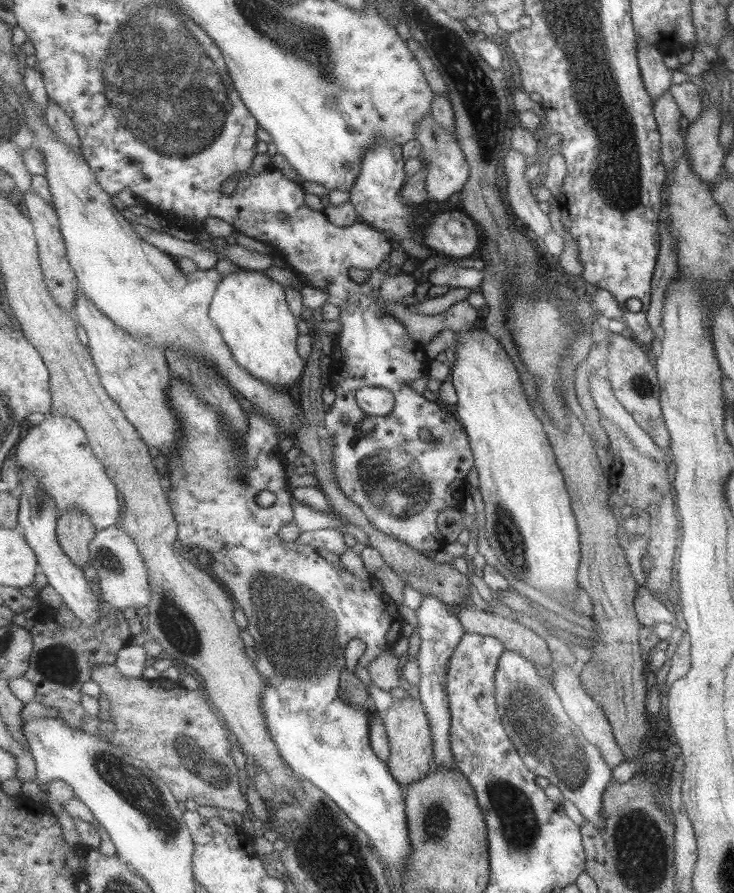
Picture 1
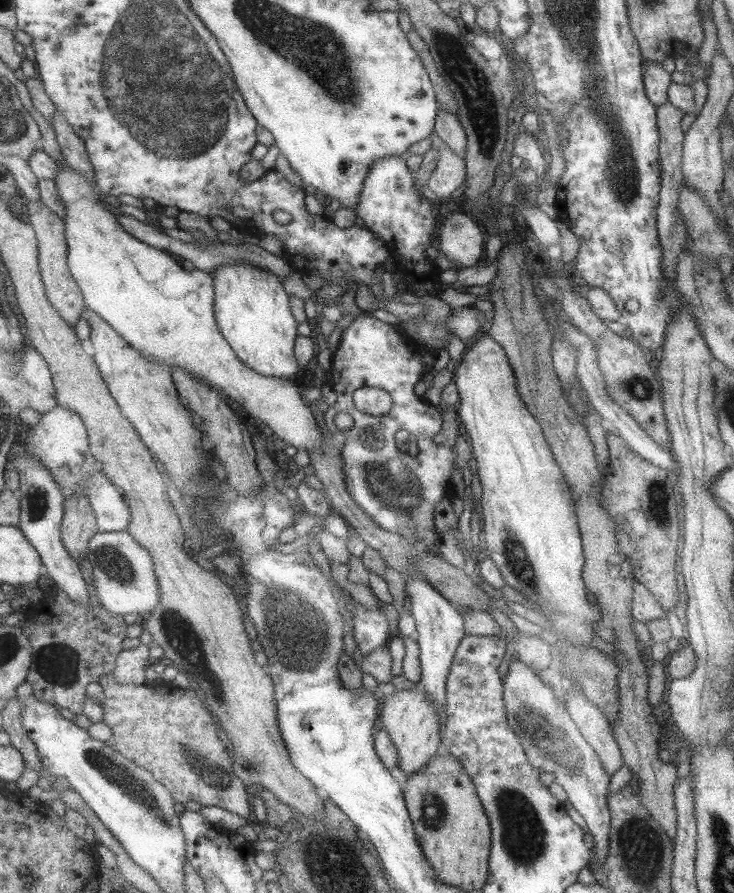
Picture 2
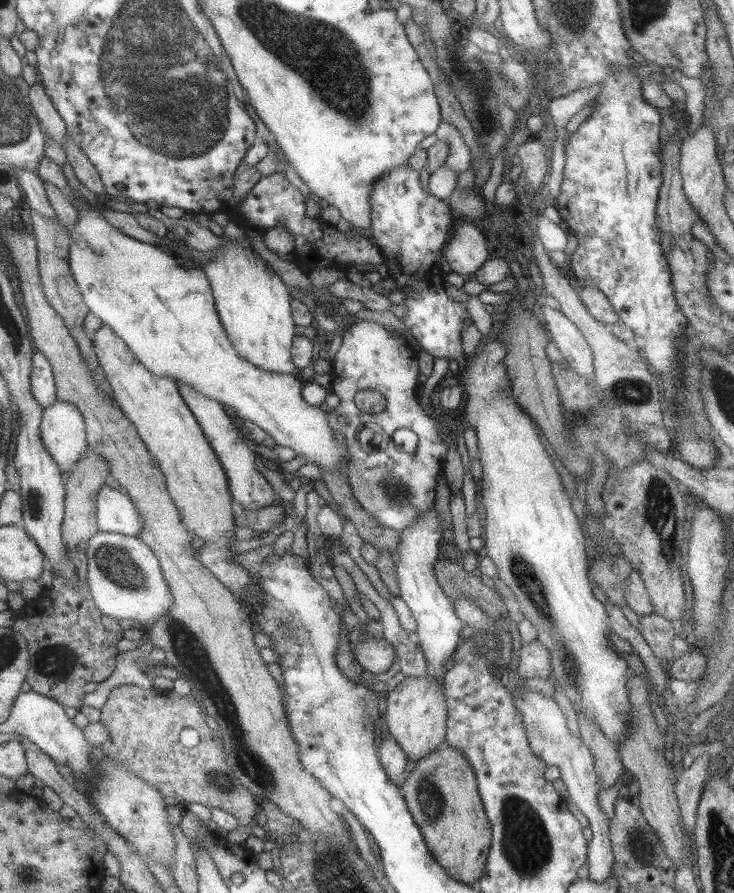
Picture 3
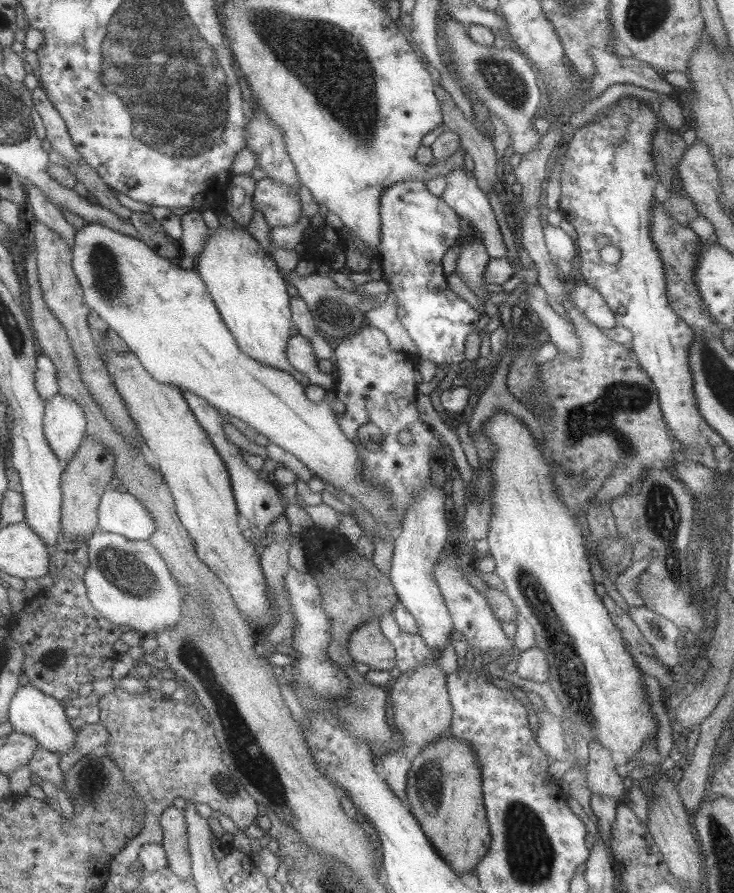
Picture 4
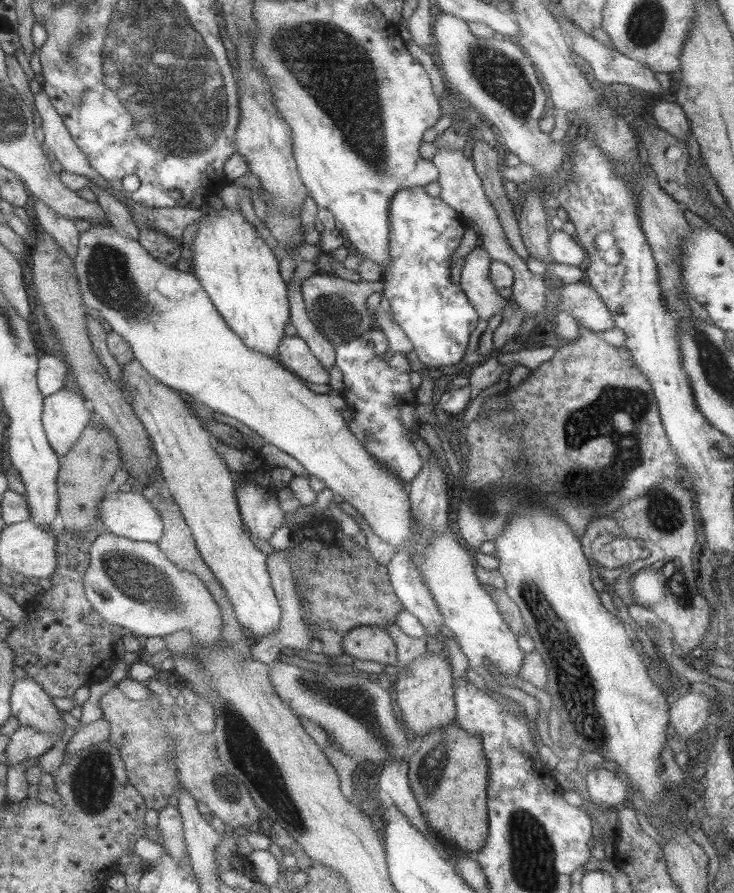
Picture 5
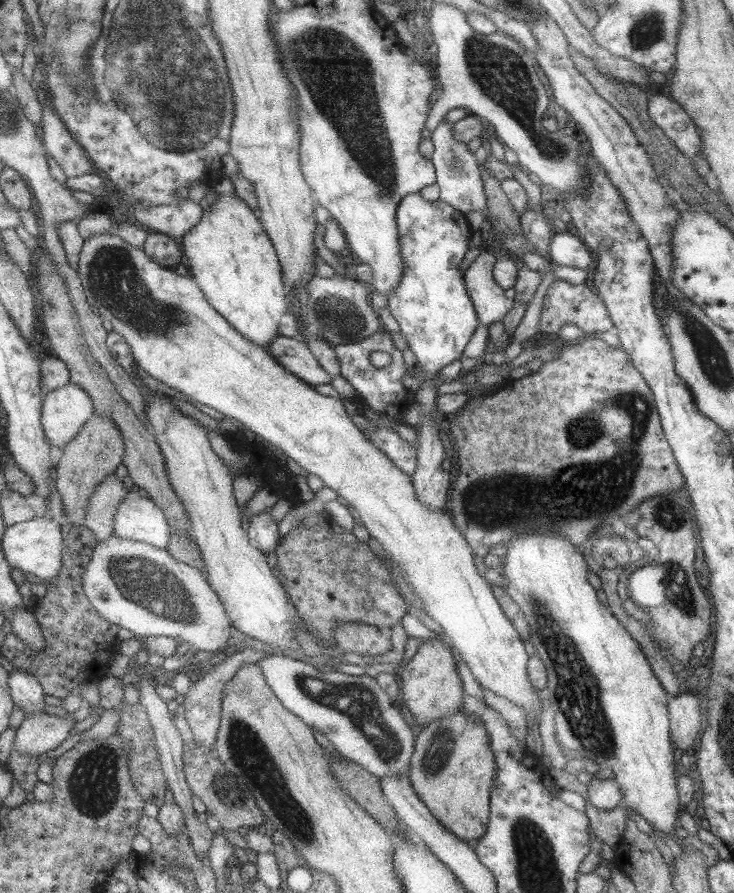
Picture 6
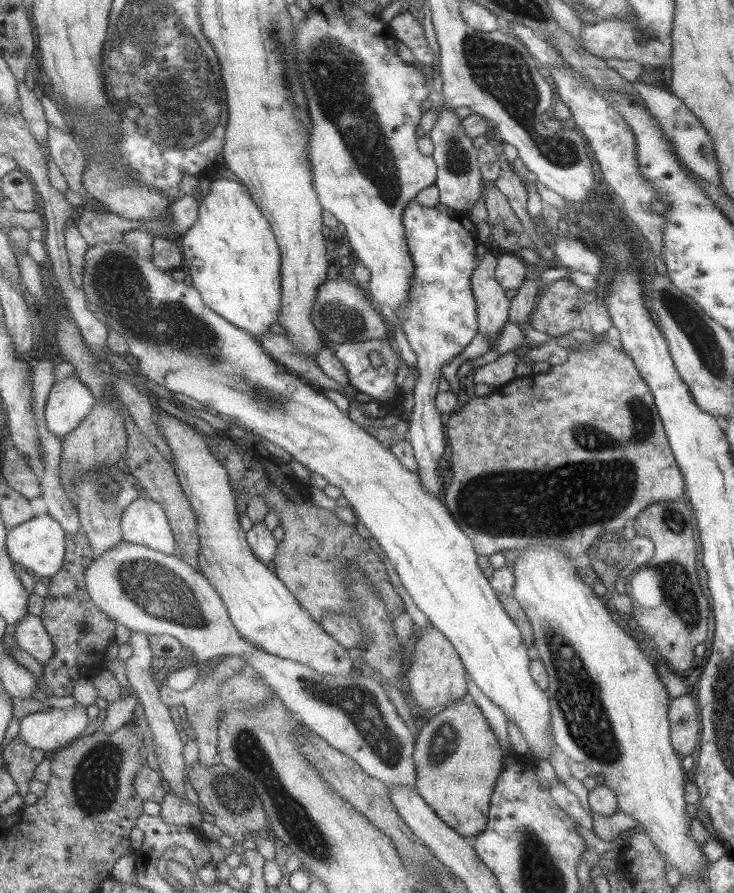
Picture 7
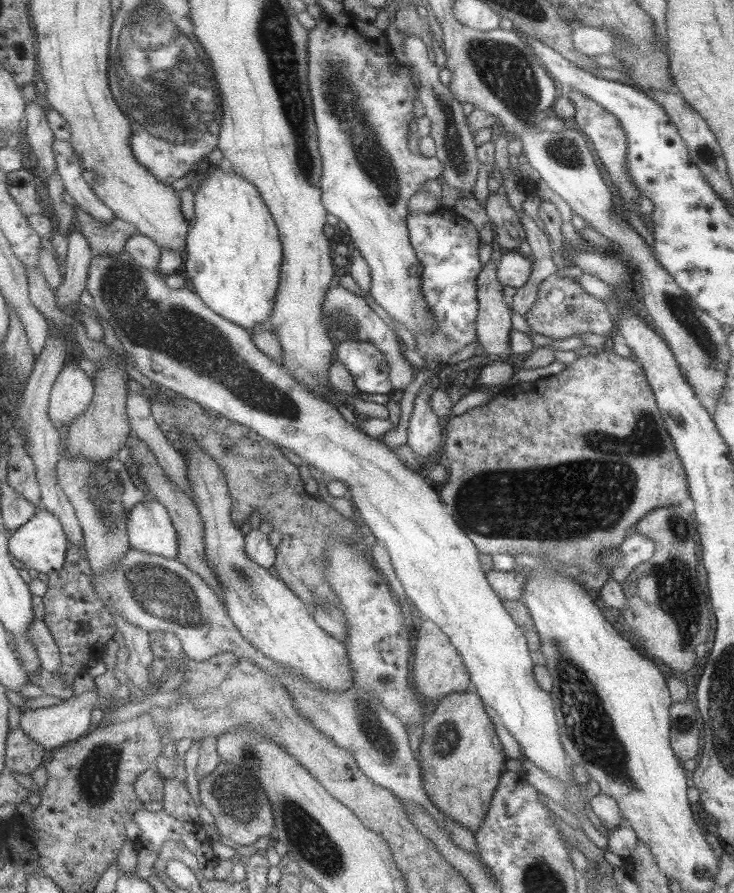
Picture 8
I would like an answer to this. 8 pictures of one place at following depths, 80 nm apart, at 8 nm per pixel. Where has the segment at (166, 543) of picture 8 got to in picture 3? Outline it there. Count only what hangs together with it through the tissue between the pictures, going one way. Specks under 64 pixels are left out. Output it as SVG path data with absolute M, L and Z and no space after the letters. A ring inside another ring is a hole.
M107 484L101 488L98 496L98 523L103 532L134 537L141 526L130 497L109 488Z

